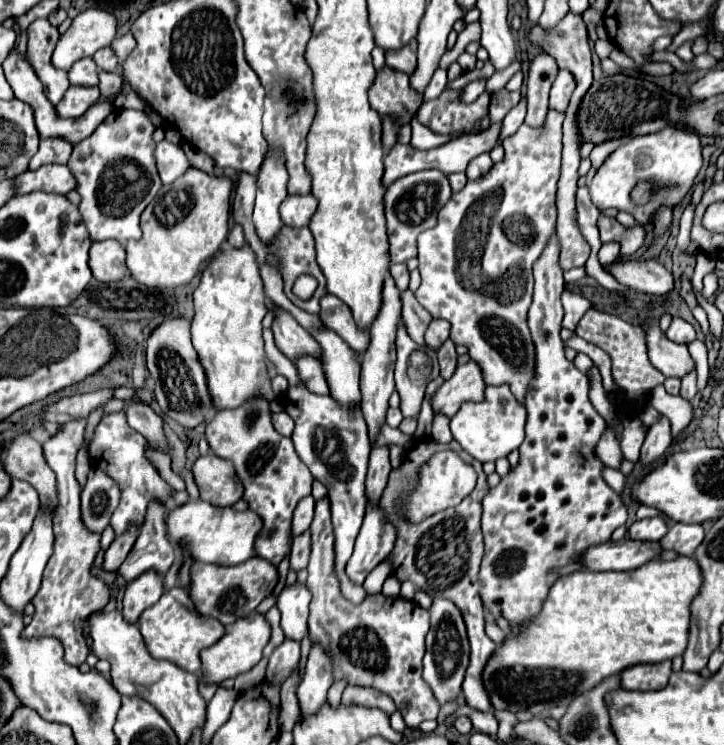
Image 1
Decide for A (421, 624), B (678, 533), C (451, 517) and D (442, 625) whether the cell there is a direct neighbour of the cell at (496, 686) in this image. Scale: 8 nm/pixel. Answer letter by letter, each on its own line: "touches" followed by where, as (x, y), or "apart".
A: apart
B: touches (686, 555)
C: touches (483, 682)
D: apart

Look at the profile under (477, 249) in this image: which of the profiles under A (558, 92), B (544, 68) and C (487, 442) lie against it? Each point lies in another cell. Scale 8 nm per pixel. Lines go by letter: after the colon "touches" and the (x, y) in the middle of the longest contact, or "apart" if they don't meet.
A: touches (556, 110)
B: touches (539, 124)
C: touches (509, 389)

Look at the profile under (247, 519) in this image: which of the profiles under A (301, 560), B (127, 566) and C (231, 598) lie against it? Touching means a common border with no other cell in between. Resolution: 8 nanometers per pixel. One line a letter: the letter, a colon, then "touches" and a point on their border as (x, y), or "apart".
A: apart
B: touches (166, 530)
C: touches (225, 566)

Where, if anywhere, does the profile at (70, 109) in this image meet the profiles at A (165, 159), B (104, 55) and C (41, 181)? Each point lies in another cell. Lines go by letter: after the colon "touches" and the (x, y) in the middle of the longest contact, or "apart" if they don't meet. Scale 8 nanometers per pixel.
A: apart
B: apart
C: apart

